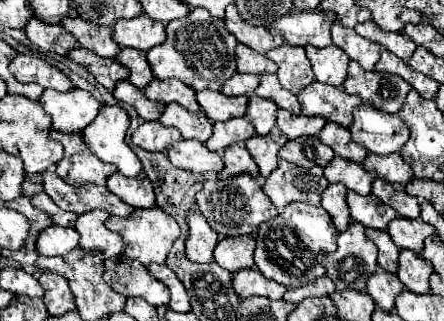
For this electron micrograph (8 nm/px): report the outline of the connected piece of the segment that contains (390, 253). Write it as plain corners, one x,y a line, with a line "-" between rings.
367,229
367,237
377,245
379,249
379,265
391,273
397,271
397,255
399,247
395,247
393,239
389,237
387,231
377,231
377,229

